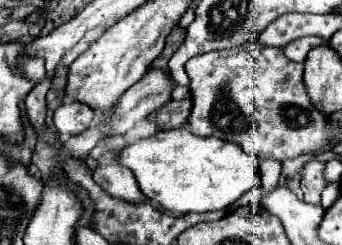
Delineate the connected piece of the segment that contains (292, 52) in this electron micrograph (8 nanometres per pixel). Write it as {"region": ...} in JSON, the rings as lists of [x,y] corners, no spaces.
{"region":[[[300,37],[300,39],[294,39],[290,41],[286,47],[284,47],[284,55],[290,59],[290,61],[304,61],[308,51],[318,47],[318,45],[324,45],[326,41],[322,37]]]}

